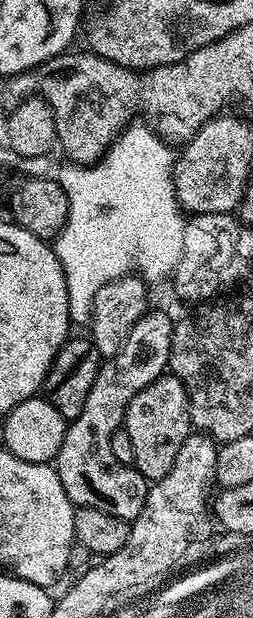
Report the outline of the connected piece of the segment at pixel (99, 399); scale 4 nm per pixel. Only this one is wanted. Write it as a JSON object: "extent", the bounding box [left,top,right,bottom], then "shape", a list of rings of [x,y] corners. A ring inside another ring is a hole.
{"extent":[56,309,174,520],"shape":[[[154,309],[143,318],[136,320],[135,326],[128,332],[123,347],[115,355],[103,361],[100,372],[96,376],[96,384],[92,384],[92,392],[88,392],[88,400],[84,400],[84,412],[80,412],[80,416],[76,416],[67,425],[66,435],[60,444],[60,452],[56,459],[56,469],[60,484],[75,507],[100,508],[100,512],[112,512],[112,516],[120,516],[127,520],[140,516],[146,503],[148,479],[133,466],[125,466],[120,464],[120,460],[116,460],[116,455],[112,453],[112,432],[123,429],[126,421],[126,406],[132,404],[132,396],[136,396],[136,392],[148,388],[148,384],[152,384],[167,373],[174,324],[173,317],[169,318],[164,311]]]}

